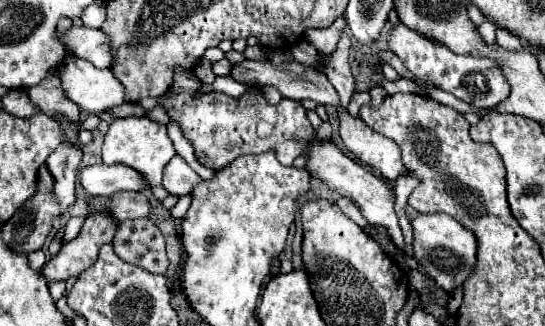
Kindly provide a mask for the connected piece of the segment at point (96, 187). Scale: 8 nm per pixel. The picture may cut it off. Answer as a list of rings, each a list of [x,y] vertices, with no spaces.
[[[122,164],[84,166],[78,170],[78,182],[84,188],[84,192],[90,196],[112,196],[114,192],[120,192],[120,190],[140,192],[148,188],[142,176],[138,176],[138,172]]]

